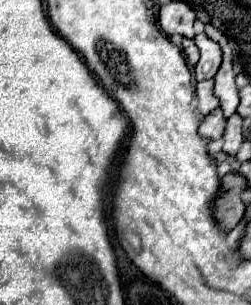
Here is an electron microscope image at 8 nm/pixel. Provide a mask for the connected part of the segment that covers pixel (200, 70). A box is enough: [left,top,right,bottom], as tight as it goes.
[193,34,221,82]

